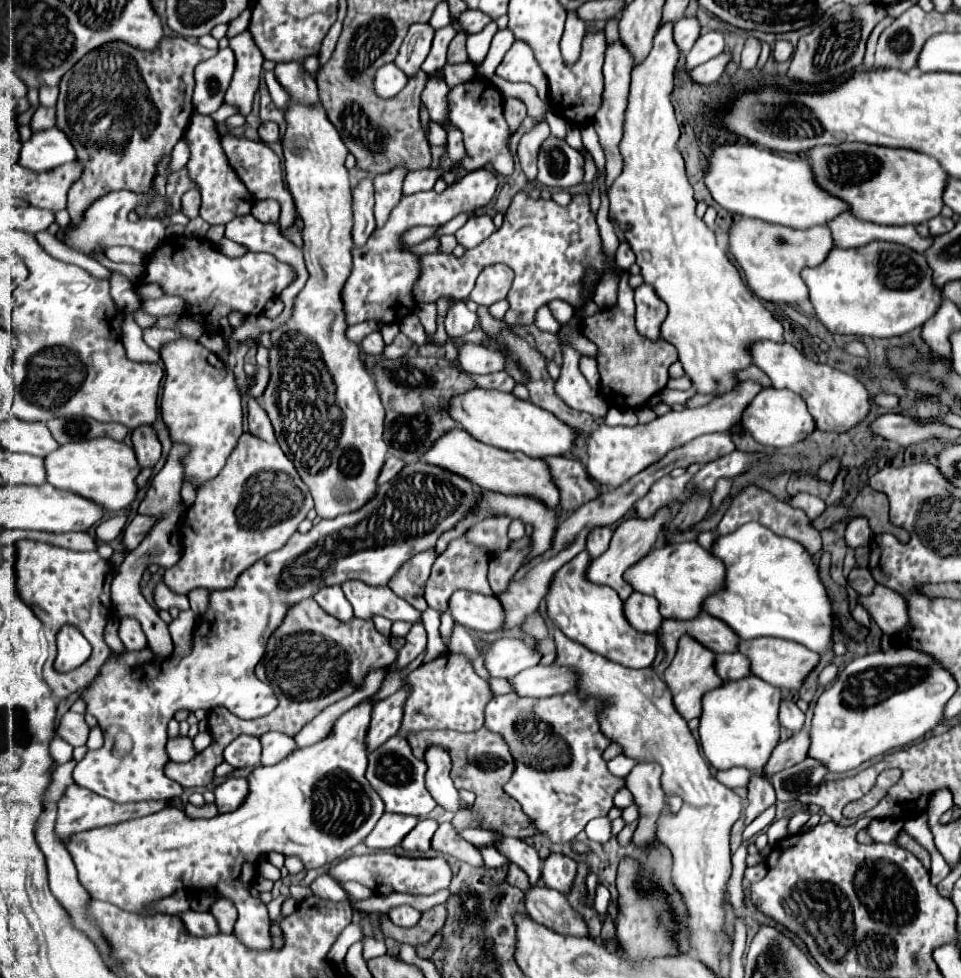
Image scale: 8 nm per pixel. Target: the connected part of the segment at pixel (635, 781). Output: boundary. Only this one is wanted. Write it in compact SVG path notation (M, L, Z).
M658 763L634 765L626 777L626 787L634 795L638 807L638 827L632 835L632 841L640 847L650 847L656 841L656 823L664 809L672 815L680 811L682 799L678 795L666 795L660 783L662 767Z

